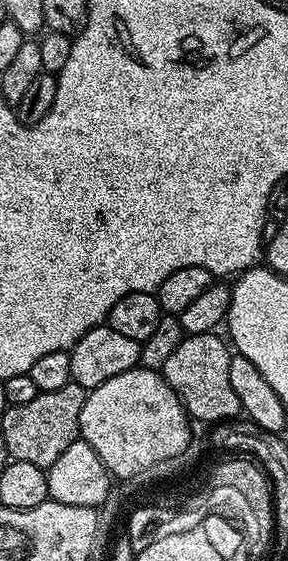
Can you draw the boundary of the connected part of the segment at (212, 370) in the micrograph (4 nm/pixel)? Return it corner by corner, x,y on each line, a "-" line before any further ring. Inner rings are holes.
215,332
186,335
173,349
173,354
161,369
164,380
171,385
173,392
177,392
181,404
196,423
223,424
231,420
227,418
240,417
241,414
237,392
233,392
233,384
229,384
229,364
233,350
217,335

